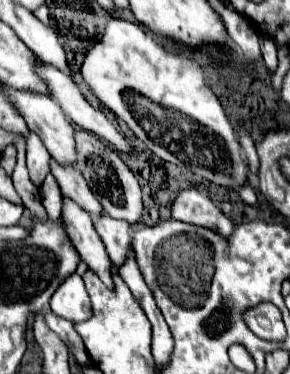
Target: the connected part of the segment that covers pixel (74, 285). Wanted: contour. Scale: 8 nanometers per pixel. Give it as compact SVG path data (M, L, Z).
M73 273L51 297L51 311L69 321L85 321L91 317L91 303L83 279Z

